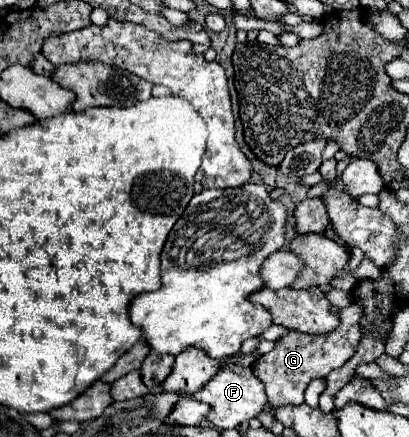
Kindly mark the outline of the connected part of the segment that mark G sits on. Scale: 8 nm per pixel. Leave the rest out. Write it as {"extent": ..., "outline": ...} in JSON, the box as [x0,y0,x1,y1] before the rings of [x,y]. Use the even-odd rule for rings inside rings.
{"extent":[252,304,360,406],"outline":[[[350,304],[346,308],[338,308],[336,314],[340,316],[340,324],[336,330],[318,336],[304,334],[304,332],[288,332],[286,336],[276,340],[276,346],[268,354],[260,356],[254,362],[252,372],[264,384],[266,396],[274,406],[302,404],[304,390],[314,378],[326,378],[330,370],[340,368],[348,358],[354,356],[356,344],[360,340],[360,328],[358,328],[360,306]]]}

